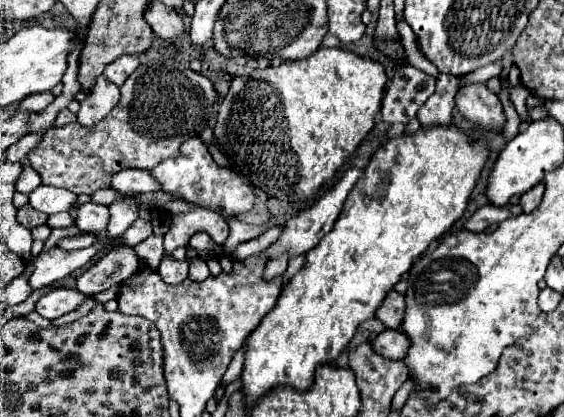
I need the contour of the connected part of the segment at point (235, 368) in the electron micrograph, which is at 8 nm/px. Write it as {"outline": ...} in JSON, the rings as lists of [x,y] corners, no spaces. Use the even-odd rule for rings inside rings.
{"outline":[[[242,350],[236,358],[232,358],[221,381],[223,387],[226,387],[229,383],[240,377],[240,374],[242,373],[242,364],[244,364],[244,350]]]}

